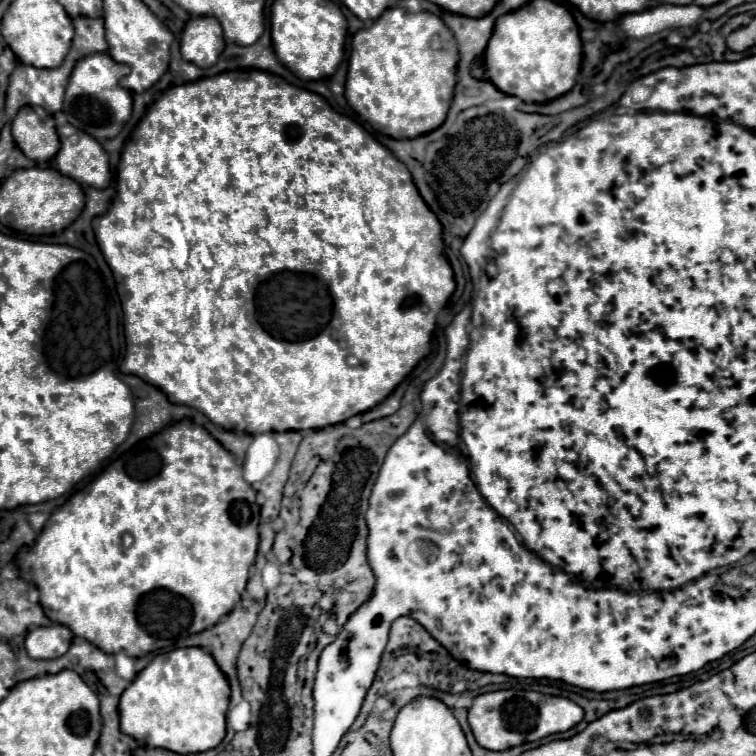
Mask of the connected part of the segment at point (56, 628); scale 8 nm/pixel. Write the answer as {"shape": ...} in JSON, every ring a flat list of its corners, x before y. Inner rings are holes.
{"shape":[[60,624,38,626,26,634,26,652,30,658,58,658,62,656,72,642,72,632],[62,630,62,638,60,638]]}

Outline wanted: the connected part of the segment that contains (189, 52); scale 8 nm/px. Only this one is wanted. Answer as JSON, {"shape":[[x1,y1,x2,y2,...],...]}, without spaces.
{"shape":[[194,16,182,32,182,56,198,68,210,68,222,54,226,40,220,22,212,16]]}

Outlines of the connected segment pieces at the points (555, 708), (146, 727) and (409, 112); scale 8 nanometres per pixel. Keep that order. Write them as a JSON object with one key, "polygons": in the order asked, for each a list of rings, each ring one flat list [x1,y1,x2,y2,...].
{"polygons":[[[498,690,480,694,468,710,468,724,480,746,488,750,506,750,524,742,534,742,556,732,566,732,584,718,584,710,562,696,548,696,534,690]],[[178,648,158,654,122,692,120,730,134,740,176,754,216,748,226,734,230,686,212,656,202,648]],[[388,8,370,28,358,30,352,38,352,54,348,60,346,100,356,114,374,130,392,138,416,138,442,126,456,84,458,48,448,26,430,12,406,12,404,8]]]}

